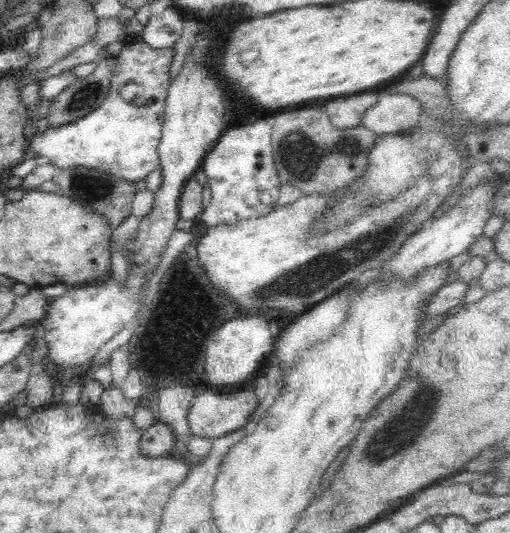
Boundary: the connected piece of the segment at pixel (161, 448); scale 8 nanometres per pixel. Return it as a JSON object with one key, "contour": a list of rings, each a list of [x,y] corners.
{"contour":[[[156,422],[144,430],[140,441],[140,452],[150,458],[165,457],[174,452],[176,436],[172,428],[162,422]]]}

